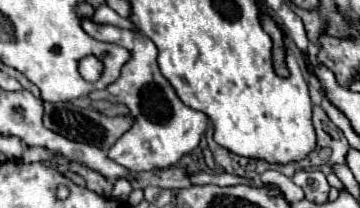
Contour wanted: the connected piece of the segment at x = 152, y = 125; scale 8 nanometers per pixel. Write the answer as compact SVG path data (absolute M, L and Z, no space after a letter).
M83 20L83 30L91 34L95 40L119 44L131 50L131 60L123 66L119 78L103 90L93 90L89 98L99 100L105 98L109 102L119 102L129 106L133 116L133 128L125 132L109 150L107 156L127 168L129 172L145 172L145 170L163 170L175 166L185 154L199 146L199 140L207 128L209 118L203 112L191 110L185 106L175 94L173 86L161 74L157 64L157 46L147 38L131 30L123 30L109 24L95 24L91 20Z

